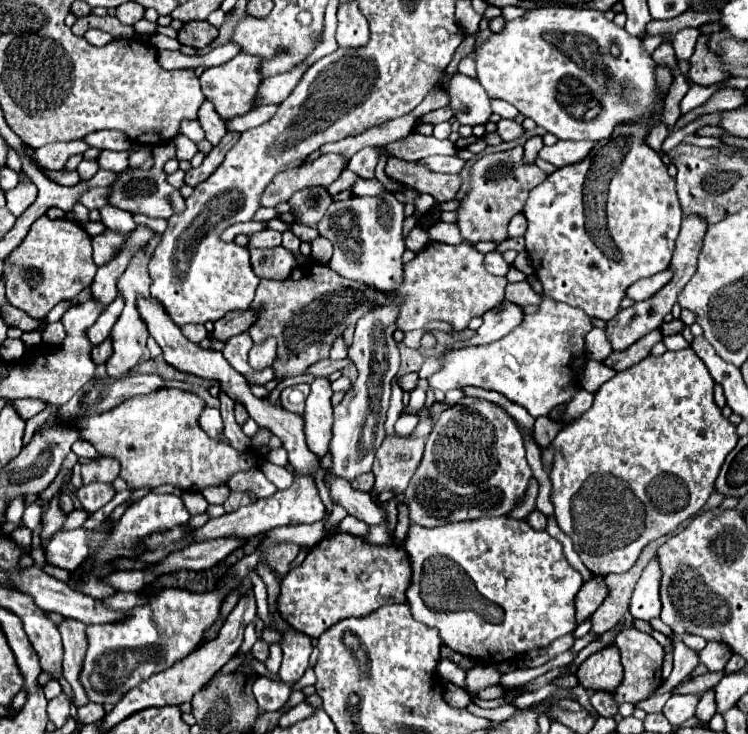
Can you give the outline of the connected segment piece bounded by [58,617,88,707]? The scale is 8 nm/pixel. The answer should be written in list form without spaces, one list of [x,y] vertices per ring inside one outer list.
[[[64,617],[62,623],[58,623],[58,631],[62,635],[62,643],[64,643],[64,679],[72,685],[74,689],[74,703],[76,707],[86,705],[88,697],[84,697],[84,689],[78,681],[80,669],[82,669],[82,659],[84,659],[84,629],[86,625],[72,619],[72,617]]]

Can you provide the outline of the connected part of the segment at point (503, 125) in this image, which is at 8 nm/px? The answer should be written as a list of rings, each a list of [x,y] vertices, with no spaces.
[[[500,119],[496,133],[498,133],[504,141],[512,141],[512,139],[518,139],[518,137],[524,133],[524,127],[518,125],[518,123],[512,121],[512,119]]]

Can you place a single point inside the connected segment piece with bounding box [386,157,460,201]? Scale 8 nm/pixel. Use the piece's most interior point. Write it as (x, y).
(442, 187)

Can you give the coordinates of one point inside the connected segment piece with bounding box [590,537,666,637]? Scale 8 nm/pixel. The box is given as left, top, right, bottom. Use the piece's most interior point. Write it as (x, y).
(620, 587)

